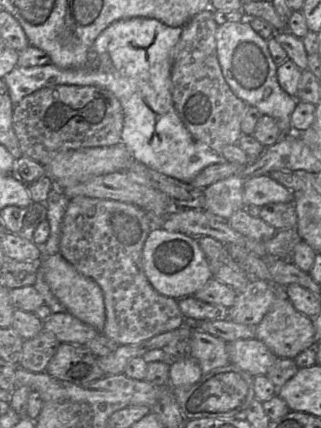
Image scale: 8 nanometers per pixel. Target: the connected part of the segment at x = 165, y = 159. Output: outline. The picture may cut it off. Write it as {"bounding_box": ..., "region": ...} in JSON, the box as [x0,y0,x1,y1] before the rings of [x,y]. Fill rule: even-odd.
{"bounding_box":[86,17,226,183],"region":[[[135,17],[111,23],[95,39],[89,50],[86,81],[111,91],[120,101],[124,122],[121,142],[131,155],[146,166],[185,183],[190,183],[204,168],[226,159],[196,139],[182,122],[172,98],[171,68],[175,45],[183,27],[169,27],[157,19]]]}

